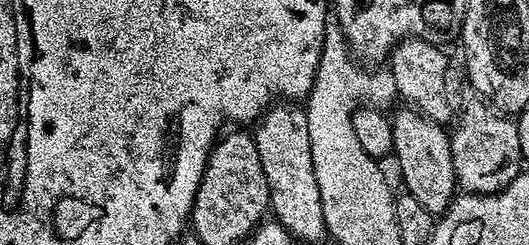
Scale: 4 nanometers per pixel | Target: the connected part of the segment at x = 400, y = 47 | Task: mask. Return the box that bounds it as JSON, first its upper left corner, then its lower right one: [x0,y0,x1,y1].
[388,36,456,124]

